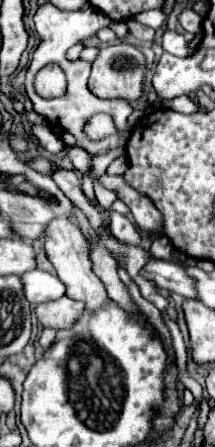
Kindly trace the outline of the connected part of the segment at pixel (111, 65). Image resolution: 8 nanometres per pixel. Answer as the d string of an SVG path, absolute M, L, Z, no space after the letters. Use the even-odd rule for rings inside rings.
M114 43L100 49L98 57L94 59L88 87L94 95L102 99L118 97L118 99L134 101L142 95L142 81L144 81L144 55L140 53L140 49L128 43Z

